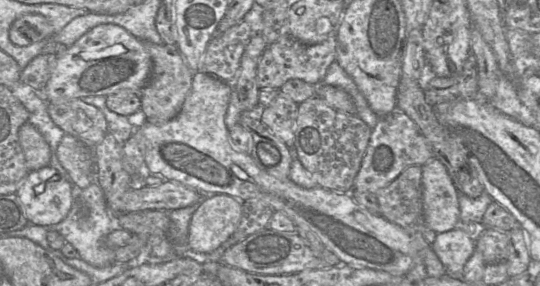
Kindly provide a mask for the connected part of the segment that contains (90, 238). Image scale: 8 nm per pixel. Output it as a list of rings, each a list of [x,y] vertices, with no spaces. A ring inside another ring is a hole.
[[[96,181],[83,190],[77,190],[77,198],[67,217],[61,222],[45,227],[48,230],[55,230],[70,243],[78,252],[78,258],[93,265],[94,267],[106,267],[115,263],[114,250],[104,244],[105,237],[112,231],[120,229],[117,214],[113,213],[105,200],[104,193]],[[79,202],[89,209],[89,216],[77,219],[77,207]]]

